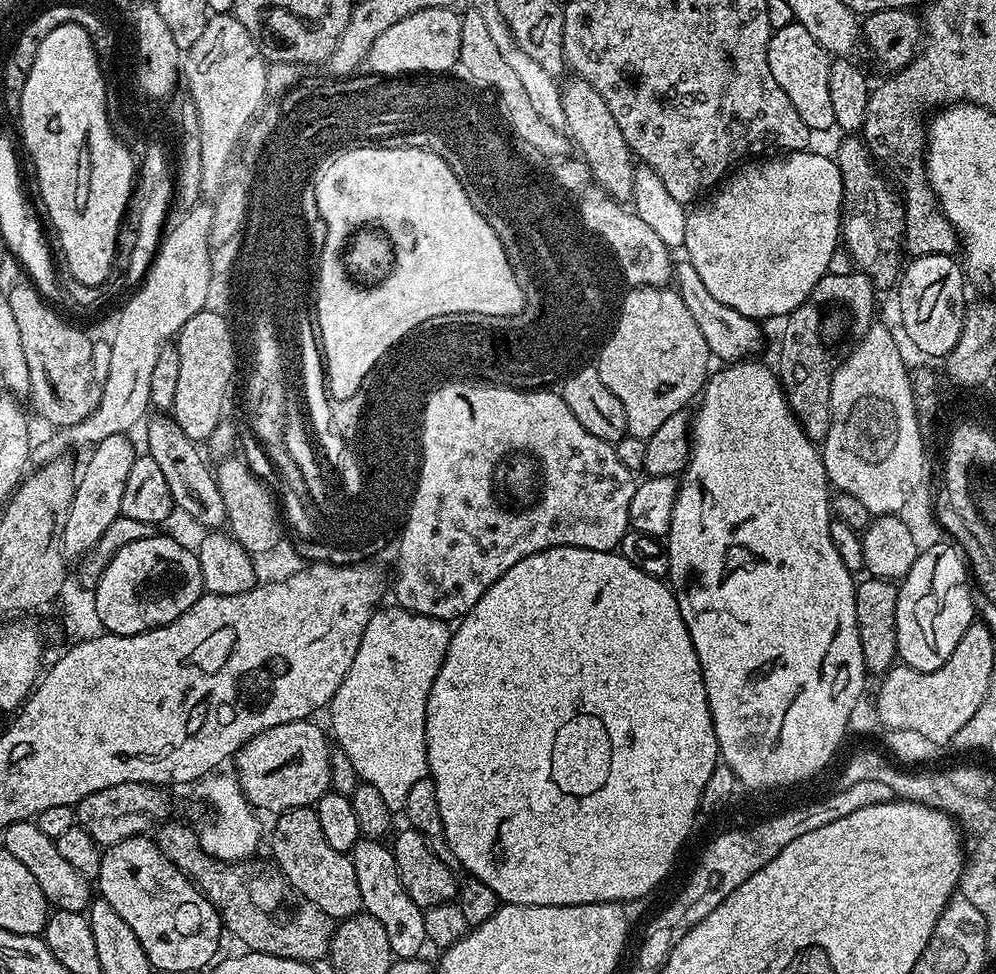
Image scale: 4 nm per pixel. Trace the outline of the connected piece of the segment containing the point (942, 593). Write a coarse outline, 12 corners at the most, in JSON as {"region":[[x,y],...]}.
{"region":[[955,543],[917,555],[897,594],[899,663],[938,670],[977,619]]}

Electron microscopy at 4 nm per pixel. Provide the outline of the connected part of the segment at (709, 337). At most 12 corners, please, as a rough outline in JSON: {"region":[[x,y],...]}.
{"region":[[687,258],[674,287],[720,362],[757,355],[761,325],[706,290]]}

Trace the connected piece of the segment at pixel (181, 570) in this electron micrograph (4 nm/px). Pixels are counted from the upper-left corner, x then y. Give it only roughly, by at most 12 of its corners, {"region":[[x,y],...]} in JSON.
{"region":[[122,546],[94,587],[105,633],[174,622],[205,595],[193,549]]}

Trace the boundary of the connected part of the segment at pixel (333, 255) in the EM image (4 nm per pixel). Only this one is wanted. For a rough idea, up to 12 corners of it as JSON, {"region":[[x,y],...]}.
{"region":[[425,148],[350,149],[314,322],[345,396],[438,314],[516,312],[502,242]]}

